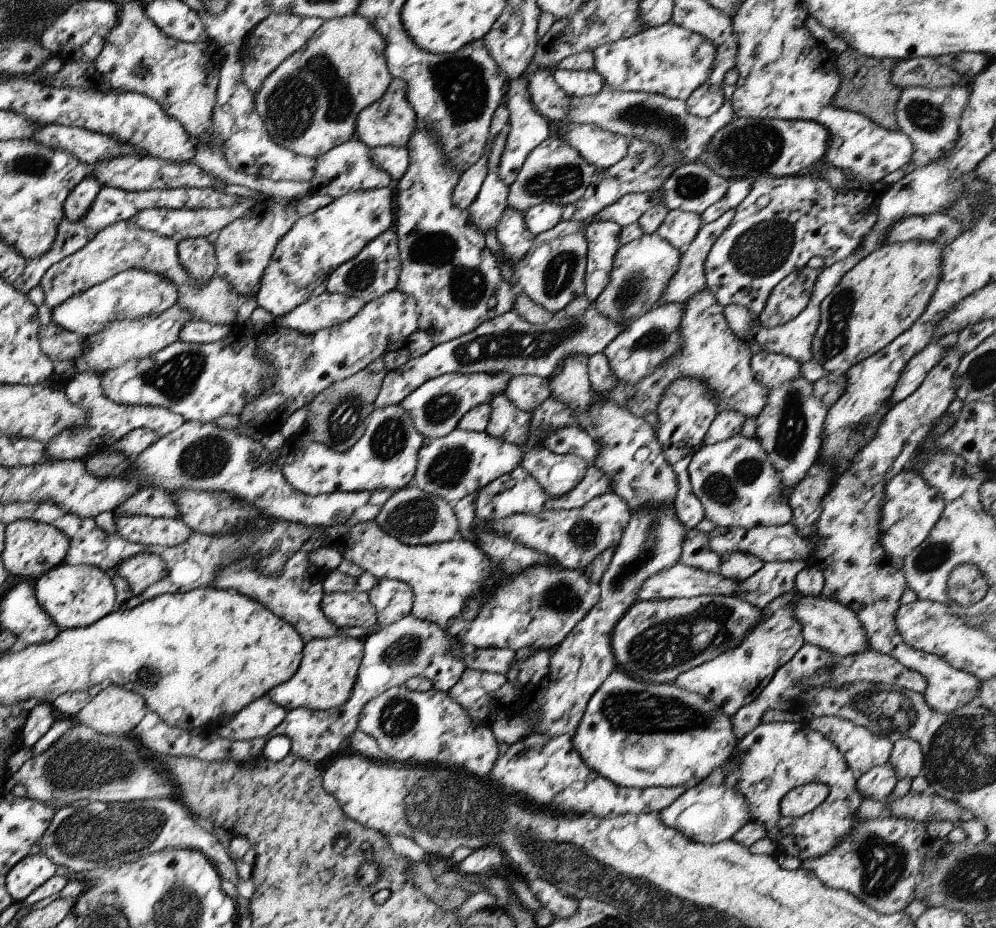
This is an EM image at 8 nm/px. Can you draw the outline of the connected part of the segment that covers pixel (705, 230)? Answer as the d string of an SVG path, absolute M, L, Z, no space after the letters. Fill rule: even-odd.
M731 208L714 222L700 227L696 238L681 253L679 269L670 279L658 305L686 302L706 290L705 260L716 239L731 225L736 211Z

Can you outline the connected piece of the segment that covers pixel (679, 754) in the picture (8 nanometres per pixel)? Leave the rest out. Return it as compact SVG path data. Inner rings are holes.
M615 668L588 701L572 735L573 748L592 770L628 790L675 787L688 781L720 781L739 759L731 718L702 695L681 689L673 682L647 683Z

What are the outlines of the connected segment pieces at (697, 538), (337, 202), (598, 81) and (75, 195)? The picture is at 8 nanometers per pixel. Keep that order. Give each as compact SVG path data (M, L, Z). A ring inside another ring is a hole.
M693 527L685 532L679 561L687 567L694 567L707 573L716 573L721 557L708 548L709 534Z
M392 185L383 189L352 191L340 198L333 199L328 206L318 209L308 216L301 216L295 222L295 225L280 239L274 249L269 265L264 269L258 292L255 294L257 306L262 306L272 316L279 317L289 313L309 298L326 291L329 274L332 274L336 267L352 260L362 252L364 246L371 240L392 228L395 217L393 190Z
M558 69L552 71L558 86L569 97L585 97L598 94L604 86L604 78L595 71L571 71L568 69Z
M90 176L84 178L69 194L64 203L64 214L70 222L78 222L88 211L98 196L101 186Z

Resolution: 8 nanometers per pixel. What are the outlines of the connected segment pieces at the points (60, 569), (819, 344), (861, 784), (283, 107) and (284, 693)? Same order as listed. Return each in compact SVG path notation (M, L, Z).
M60 563L34 583L35 597L44 612L58 625L60 631L89 627L114 612L116 589L108 575L97 566Z
M907 240L880 245L858 261L820 303L819 320L812 344L813 358L828 372L845 373L851 366L876 354L906 332L925 311L941 279L941 256L946 244L934 241Z
M888 762L882 766L872 767L857 778L856 790L864 799L886 801L898 782L895 770Z
M352 14L328 19L304 46L280 63L254 94L254 106L270 138L294 153L317 159L355 136L358 115L386 92L393 77L385 57L382 35L366 17Z
M340 636L327 639L314 639L303 648L303 657L292 678L269 690L268 696L274 704L293 711L304 707L311 711L325 711L342 706L352 694L361 660L363 640Z

